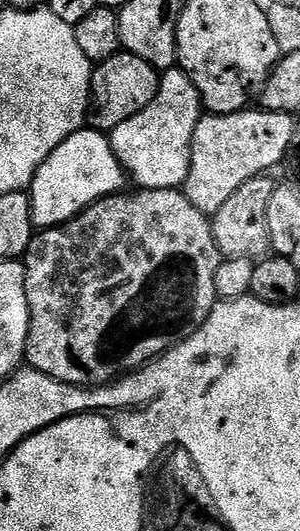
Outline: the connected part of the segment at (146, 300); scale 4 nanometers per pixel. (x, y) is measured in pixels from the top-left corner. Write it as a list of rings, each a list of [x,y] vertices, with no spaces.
[[[133,189],[133,194],[121,192],[111,194],[108,198],[98,200],[78,216],[61,226],[50,226],[33,233],[30,248],[22,259],[24,263],[24,279],[26,280],[26,304],[30,308],[30,328],[24,356],[27,365],[33,370],[42,372],[54,380],[64,382],[68,386],[95,388],[107,386],[134,370],[141,370],[155,358],[161,358],[170,348],[179,342],[185,342],[194,332],[202,328],[202,324],[216,307],[217,297],[214,292],[214,272],[218,272],[218,264],[222,255],[212,235],[212,224],[209,215],[198,212],[194,204],[184,195],[183,189],[175,190],[141,190]]]

